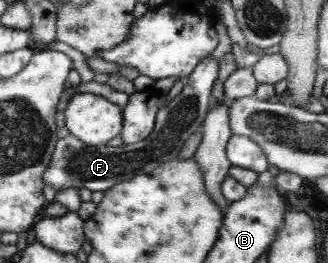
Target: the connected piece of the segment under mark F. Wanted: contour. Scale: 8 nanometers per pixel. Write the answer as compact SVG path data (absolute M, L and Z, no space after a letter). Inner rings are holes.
M206 55L194 72L185 80L182 92L173 98L169 106L163 105L158 110L157 125L153 133L141 142L122 144L121 146L92 146L74 134L58 142L52 165L46 170L44 181L48 188L58 192L70 187L86 188L90 191L103 191L124 180L130 181L133 176L150 173L156 167L174 159L183 149L184 143L194 131L201 130L202 123L208 115L212 88L219 77L219 60Z

